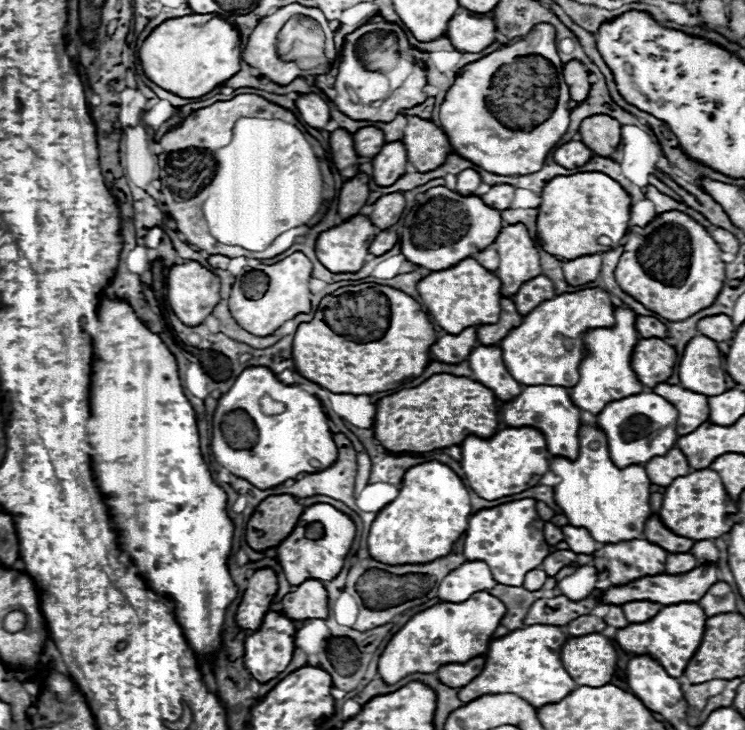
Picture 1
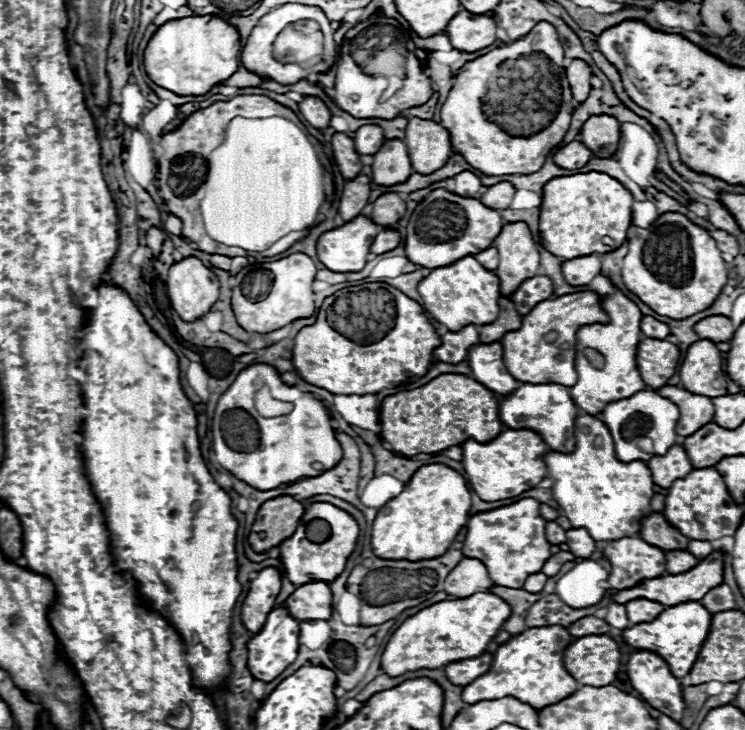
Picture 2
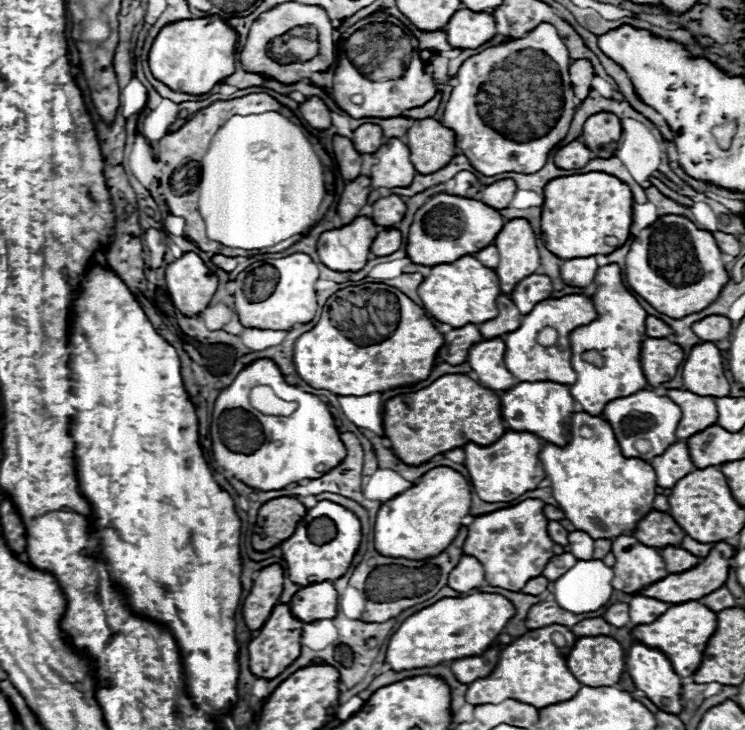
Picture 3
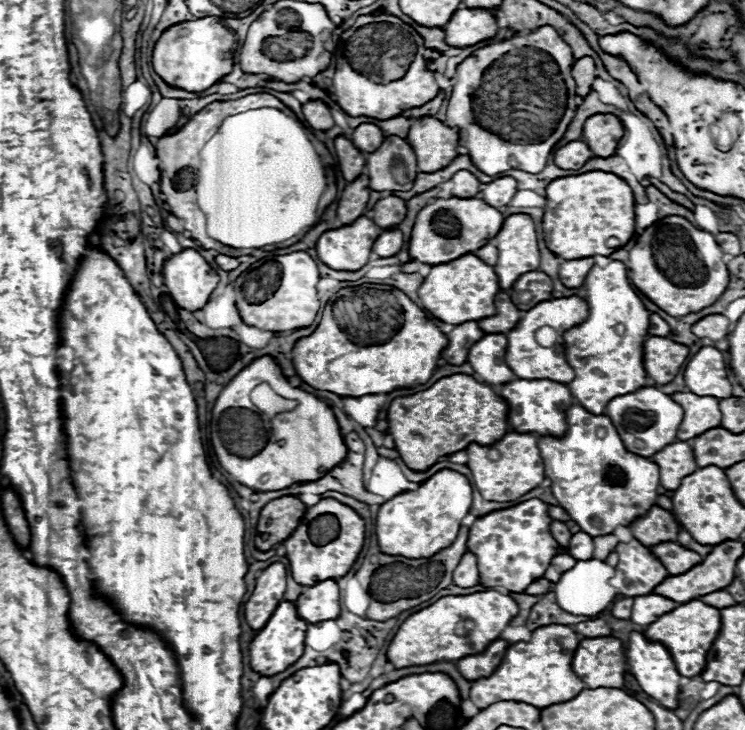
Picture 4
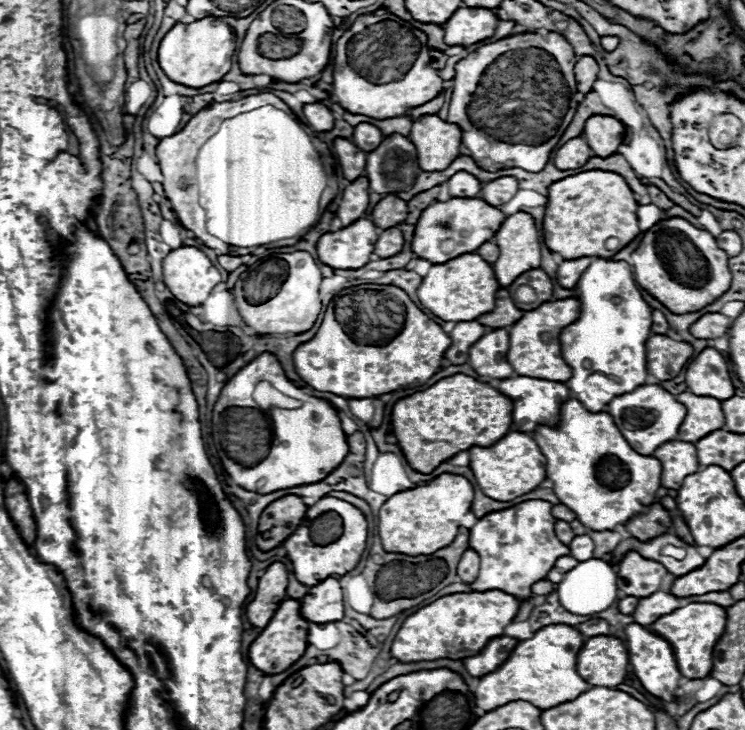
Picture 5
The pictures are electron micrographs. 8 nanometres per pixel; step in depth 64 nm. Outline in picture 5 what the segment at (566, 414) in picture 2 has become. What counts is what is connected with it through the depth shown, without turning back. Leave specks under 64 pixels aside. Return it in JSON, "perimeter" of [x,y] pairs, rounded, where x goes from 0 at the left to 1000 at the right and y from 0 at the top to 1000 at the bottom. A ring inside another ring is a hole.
{"perimeter":[[[690,515],[677,521],[663,521],[660,529],[687,545],[690,562],[687,562],[687,578],[695,586],[695,592],[714,592],[722,581],[746,581],[752,556],[765,545],[765,534],[757,523],[741,523],[728,518],[709,518],[709,515]]]}

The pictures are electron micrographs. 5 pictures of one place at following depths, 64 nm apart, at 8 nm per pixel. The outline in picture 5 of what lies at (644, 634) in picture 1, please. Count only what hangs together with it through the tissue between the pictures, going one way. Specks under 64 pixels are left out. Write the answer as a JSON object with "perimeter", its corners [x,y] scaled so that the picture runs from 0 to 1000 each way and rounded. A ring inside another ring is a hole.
{"perimeter":[[[926,825],[894,844],[883,847],[878,855],[870,858],[872,866],[894,874],[902,882],[910,915],[913,915],[915,926],[921,926],[926,932],[942,932],[942,929],[953,926],[958,885],[966,877],[966,871],[972,868],[972,860],[974,860],[974,833],[950,827],[950,825]]]}

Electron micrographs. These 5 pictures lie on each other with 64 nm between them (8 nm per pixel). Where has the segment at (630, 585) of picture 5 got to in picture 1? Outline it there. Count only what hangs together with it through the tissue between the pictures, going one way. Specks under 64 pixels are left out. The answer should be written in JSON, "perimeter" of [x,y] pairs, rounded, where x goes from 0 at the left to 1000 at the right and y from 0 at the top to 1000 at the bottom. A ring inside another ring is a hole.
{"perimeter":[[[864,737],[838,740],[830,745],[811,745],[797,756],[797,775],[805,784],[816,784],[816,795],[824,803],[838,803],[864,789],[891,786],[897,756]]]}

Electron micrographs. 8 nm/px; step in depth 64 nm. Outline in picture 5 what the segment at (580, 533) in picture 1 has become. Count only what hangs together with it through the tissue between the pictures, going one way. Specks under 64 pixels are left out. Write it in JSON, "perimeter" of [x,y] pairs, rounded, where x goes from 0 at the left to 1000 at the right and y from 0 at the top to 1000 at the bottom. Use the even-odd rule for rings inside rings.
{"perimeter":[[[781,732],[781,734],[773,734],[773,737],[762,745],[762,751],[765,751],[765,759],[768,759],[773,767],[784,770],[784,767],[795,764],[797,742],[795,742],[795,737],[792,737],[789,732]]]}

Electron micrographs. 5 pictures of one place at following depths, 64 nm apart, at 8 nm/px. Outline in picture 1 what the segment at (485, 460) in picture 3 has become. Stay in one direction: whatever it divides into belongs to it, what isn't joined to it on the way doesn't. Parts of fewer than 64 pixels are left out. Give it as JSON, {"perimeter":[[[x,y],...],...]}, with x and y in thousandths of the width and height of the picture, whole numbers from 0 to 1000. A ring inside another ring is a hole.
{"perimeter":[[[677,586],[660,600],[628,597],[620,608],[620,644],[623,660],[650,685],[668,685],[677,679],[698,677],[725,660],[736,647],[738,619],[730,597],[719,586]]]}

